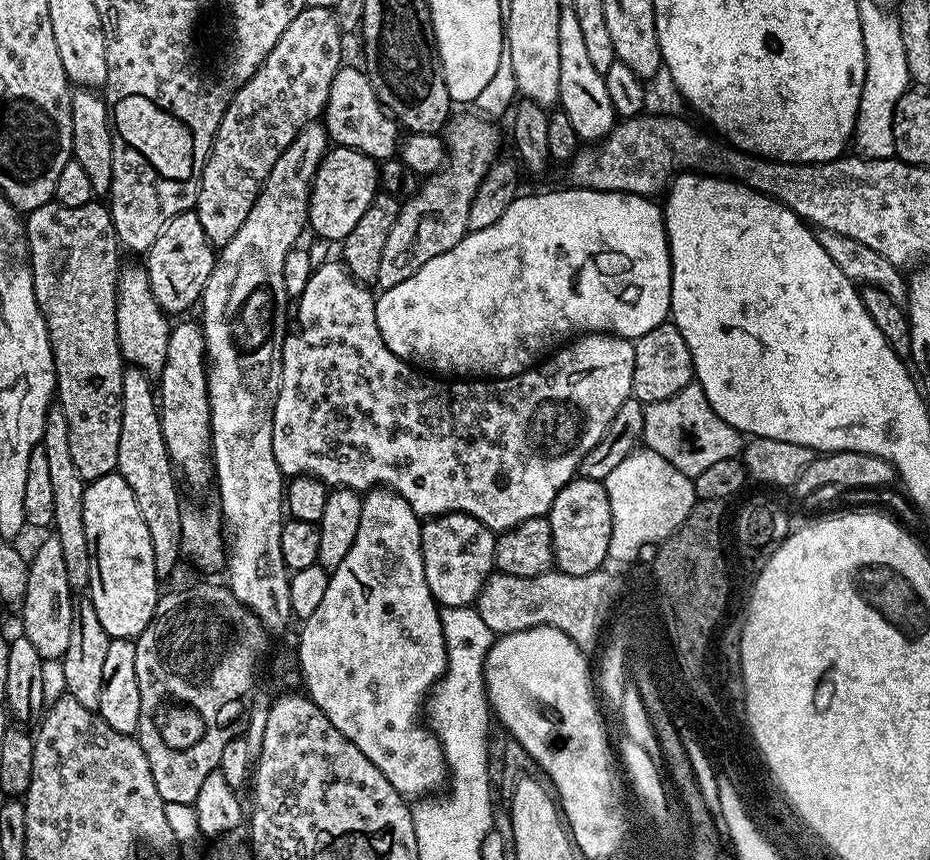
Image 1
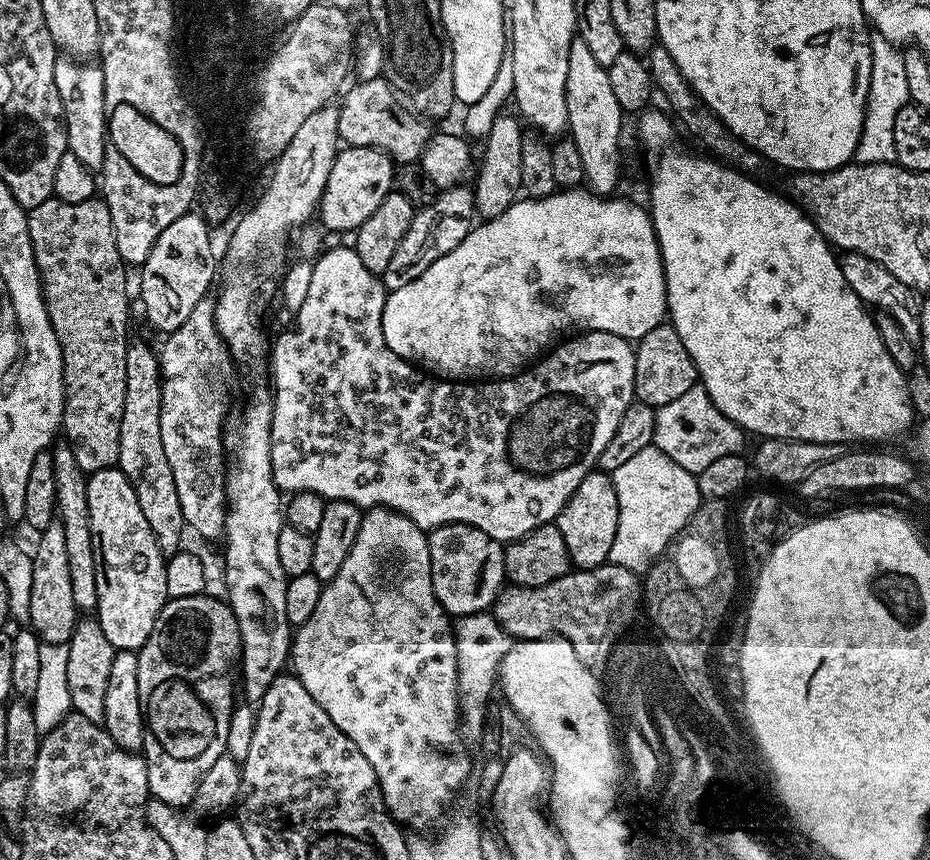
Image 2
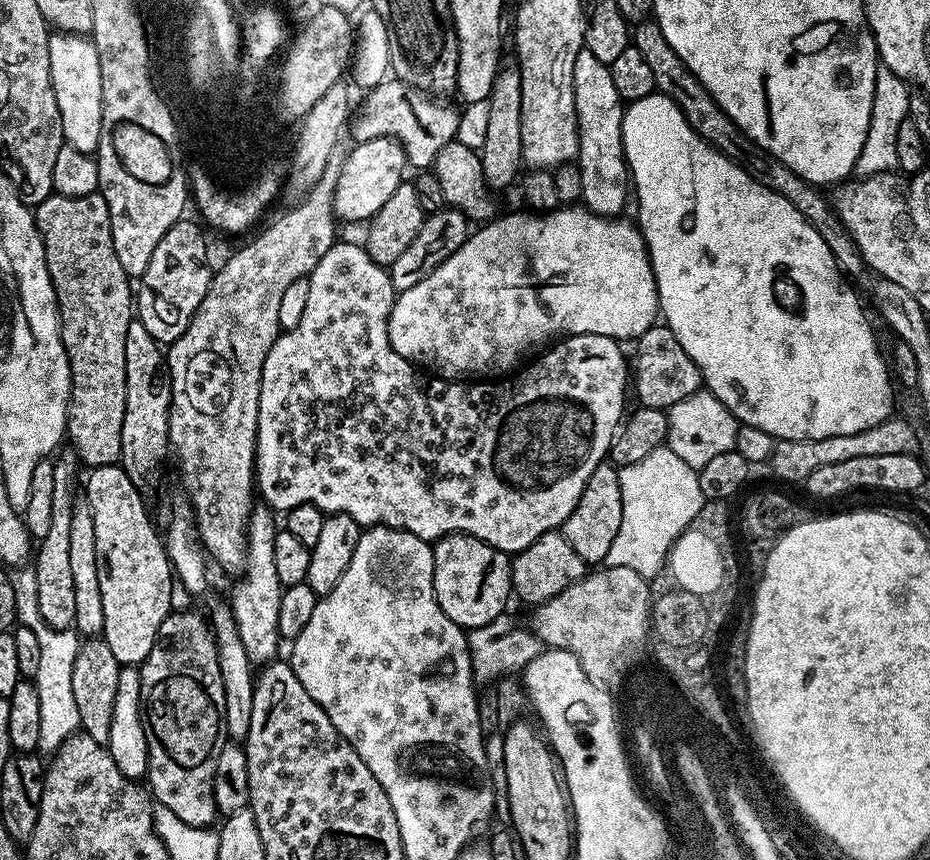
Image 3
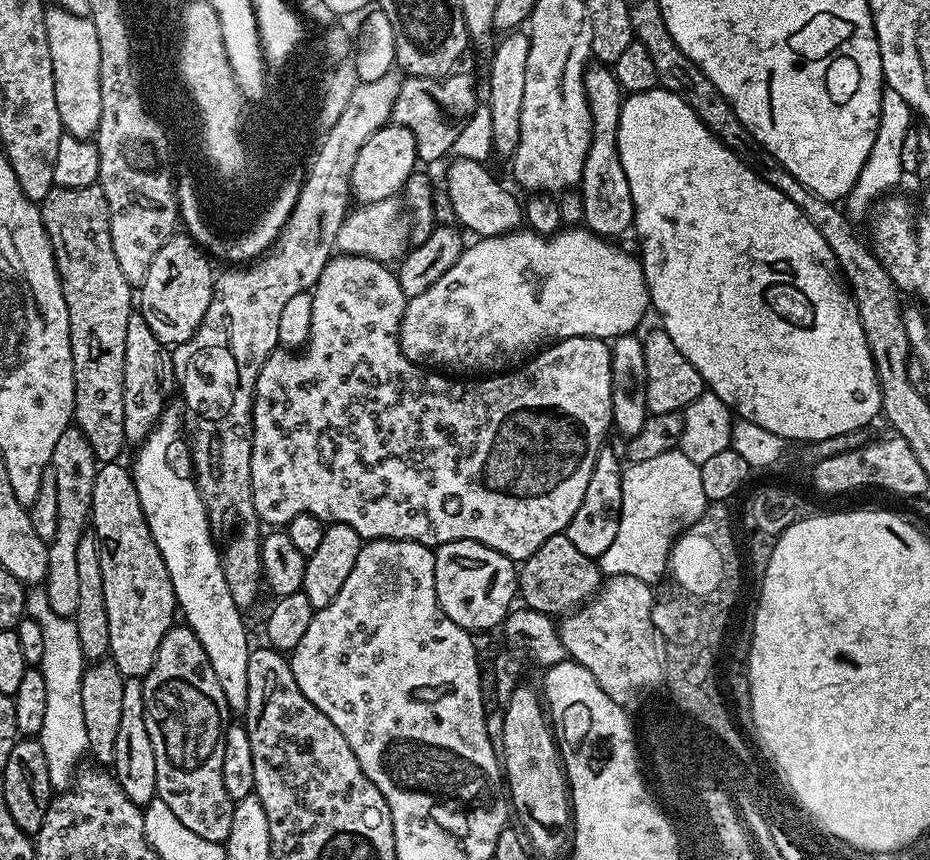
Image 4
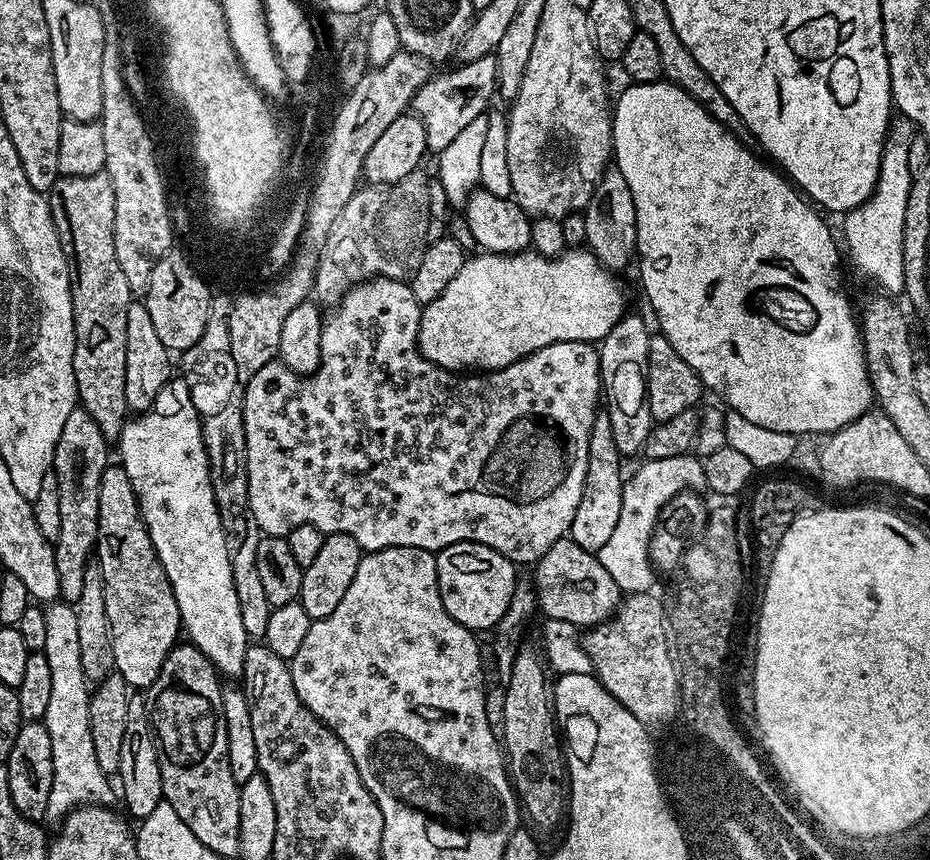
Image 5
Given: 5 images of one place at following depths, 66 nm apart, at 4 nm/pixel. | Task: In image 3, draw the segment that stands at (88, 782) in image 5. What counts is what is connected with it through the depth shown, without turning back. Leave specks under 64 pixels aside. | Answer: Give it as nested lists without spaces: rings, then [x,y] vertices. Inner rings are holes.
[[[17,567],[11,573],[11,582],[16,601],[16,624],[21,628],[34,630],[35,636],[38,637],[38,670],[34,683],[42,713],[39,751],[55,754],[62,742],[66,742],[66,738],[73,736],[80,728],[78,706],[74,703],[74,658],[78,658],[82,640],[72,628],[55,628],[46,622],[46,618],[42,618],[38,607],[37,574],[33,567]]]

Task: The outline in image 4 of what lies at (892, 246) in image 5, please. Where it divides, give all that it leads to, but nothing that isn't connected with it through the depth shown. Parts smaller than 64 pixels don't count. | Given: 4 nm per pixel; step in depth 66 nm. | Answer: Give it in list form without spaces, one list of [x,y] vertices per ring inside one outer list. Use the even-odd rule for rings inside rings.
[[[885,87],[880,99],[880,117],[878,118],[878,130],[874,134],[874,146],[870,146],[870,158],[866,158],[866,166],[862,166],[862,174],[858,176],[858,182],[846,197],[847,211],[853,217],[862,215],[872,203],[875,205],[881,197],[891,193],[895,189],[892,187],[899,182],[900,176],[905,175],[902,166],[903,142],[906,134],[913,131],[912,120],[914,121],[914,113],[912,107],[906,102],[906,98],[902,98],[898,90]]]

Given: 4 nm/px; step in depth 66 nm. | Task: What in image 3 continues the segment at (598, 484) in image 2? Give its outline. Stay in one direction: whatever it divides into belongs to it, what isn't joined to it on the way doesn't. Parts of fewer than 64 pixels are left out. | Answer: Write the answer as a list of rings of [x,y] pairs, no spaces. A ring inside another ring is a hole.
[[[611,462],[599,464],[590,474],[586,486],[582,490],[582,498],[578,498],[578,506],[566,518],[562,531],[566,542],[574,546],[574,554],[582,558],[585,565],[600,566],[604,564],[606,554],[610,554],[610,545],[618,534],[618,526],[622,526],[622,486],[617,465]]]

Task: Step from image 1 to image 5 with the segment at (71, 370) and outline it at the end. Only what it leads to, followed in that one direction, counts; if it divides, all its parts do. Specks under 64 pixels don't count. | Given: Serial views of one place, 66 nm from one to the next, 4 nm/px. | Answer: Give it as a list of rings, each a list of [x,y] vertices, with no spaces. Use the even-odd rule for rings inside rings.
[[[102,171],[93,176],[60,176],[54,182],[54,186],[46,194],[46,199],[48,201],[48,209],[52,215],[52,221],[54,222],[54,230],[58,234],[60,239],[60,245],[64,251],[64,257],[68,259],[68,274],[72,277],[72,309],[74,310],[74,338],[76,339],[76,345],[74,346],[74,378],[76,379],[76,395],[78,397],[79,407],[86,410],[86,414],[90,414],[90,418],[94,418],[94,422],[98,422],[98,430],[102,430],[102,434],[105,439],[109,442],[119,441],[124,425],[130,416],[130,409],[128,403],[126,402],[126,310],[130,310],[130,306],[134,302],[134,294],[130,290],[130,286],[126,282],[126,278],[122,275],[122,266],[118,266],[118,254],[114,254],[114,186],[110,182],[107,172]]]

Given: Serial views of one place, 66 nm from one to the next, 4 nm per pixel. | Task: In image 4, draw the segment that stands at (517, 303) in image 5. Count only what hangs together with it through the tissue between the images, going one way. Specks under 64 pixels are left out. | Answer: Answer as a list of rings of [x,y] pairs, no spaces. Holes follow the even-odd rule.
[[[564,226],[550,236],[540,236],[531,230],[517,230],[501,236],[485,236],[472,243],[465,247],[458,262],[454,262],[454,266],[450,266],[450,270],[446,270],[446,274],[442,274],[442,278],[438,278],[438,282],[434,282],[434,286],[430,286],[422,294],[411,297],[408,305],[404,307],[404,317],[400,323],[399,334],[400,352],[411,364],[427,366],[429,369],[439,370],[445,374],[499,374],[525,363],[549,342],[579,336],[593,336],[599,340],[611,342],[617,336],[635,333],[636,327],[643,322],[644,315],[650,312],[648,283],[644,277],[643,263],[633,253],[632,257],[626,249],[619,248],[616,245],[619,243],[590,231],[586,226]]]

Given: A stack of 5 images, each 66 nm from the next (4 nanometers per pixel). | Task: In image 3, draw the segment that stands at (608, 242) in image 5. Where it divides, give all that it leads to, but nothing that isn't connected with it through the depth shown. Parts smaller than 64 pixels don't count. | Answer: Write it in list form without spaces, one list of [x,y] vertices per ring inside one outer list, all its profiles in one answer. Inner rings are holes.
[[[582,51],[574,61],[574,110],[578,122],[578,163],[582,178],[583,207],[599,216],[619,217],[630,204],[630,173],[624,161],[622,122],[625,101],[614,87],[612,69],[598,62],[594,54]]]

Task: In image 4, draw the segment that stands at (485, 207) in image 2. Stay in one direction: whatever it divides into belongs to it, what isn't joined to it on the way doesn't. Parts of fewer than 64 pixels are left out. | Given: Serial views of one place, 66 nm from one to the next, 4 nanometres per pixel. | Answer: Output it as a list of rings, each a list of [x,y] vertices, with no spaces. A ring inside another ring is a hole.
[[[513,30],[499,37],[500,45],[492,52],[492,61],[488,64],[488,100],[490,110],[490,127],[493,131],[492,150],[498,157],[510,158],[516,153],[518,134],[522,126],[522,98],[526,95],[526,57],[530,54],[528,33],[524,30]]]

